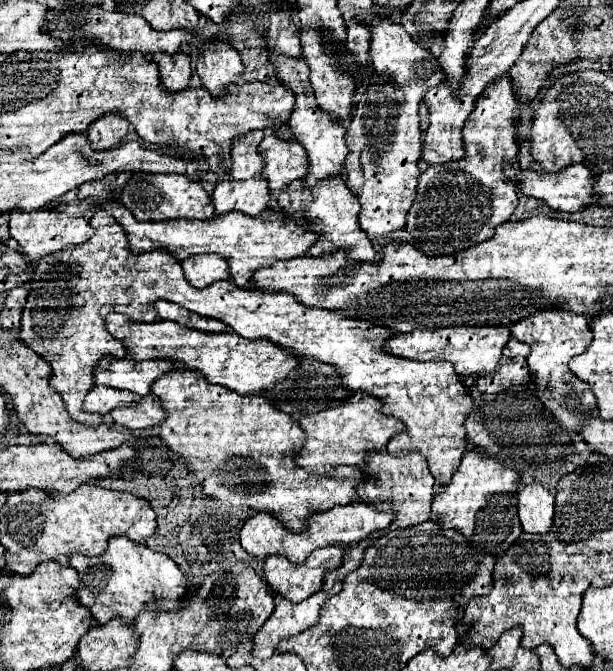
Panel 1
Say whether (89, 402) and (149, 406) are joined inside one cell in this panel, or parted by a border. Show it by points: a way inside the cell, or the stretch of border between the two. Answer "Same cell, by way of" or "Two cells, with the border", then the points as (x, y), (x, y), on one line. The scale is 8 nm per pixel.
Two cells, with the border (108, 417), (112, 409), (121, 406), (129, 406), (129, 404), (133, 404), (133, 402), (138, 402), (139, 400), (141, 400), (142, 397)

